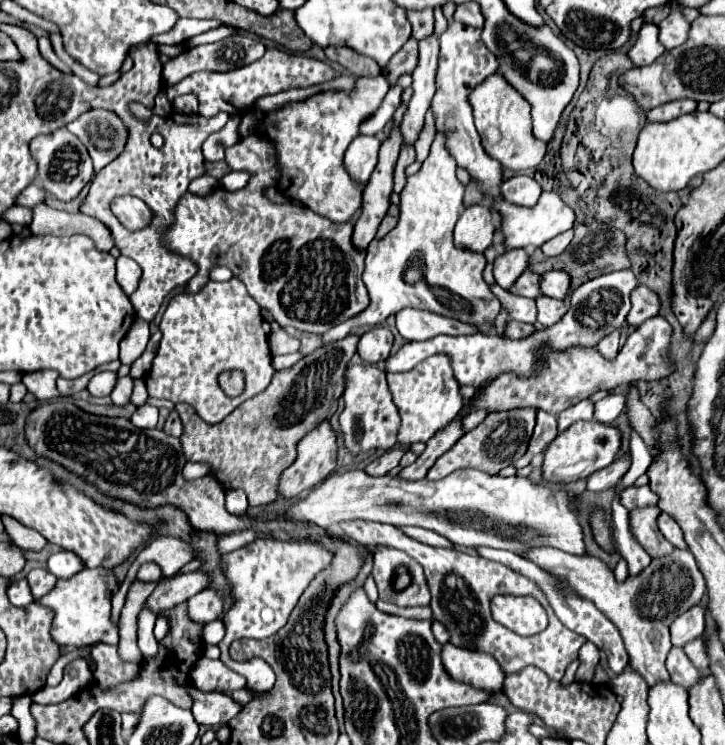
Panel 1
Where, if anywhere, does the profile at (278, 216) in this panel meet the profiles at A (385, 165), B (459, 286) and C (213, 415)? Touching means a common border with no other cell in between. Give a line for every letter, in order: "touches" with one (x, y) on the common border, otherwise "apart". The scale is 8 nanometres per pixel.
A: touches (354, 242)
B: touches (367, 293)
C: touches (247, 291)

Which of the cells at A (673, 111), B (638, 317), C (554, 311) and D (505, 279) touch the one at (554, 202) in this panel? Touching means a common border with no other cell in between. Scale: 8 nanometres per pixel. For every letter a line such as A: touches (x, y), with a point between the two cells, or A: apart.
A: apart
B: apart
C: apart
D: touches (518, 248)

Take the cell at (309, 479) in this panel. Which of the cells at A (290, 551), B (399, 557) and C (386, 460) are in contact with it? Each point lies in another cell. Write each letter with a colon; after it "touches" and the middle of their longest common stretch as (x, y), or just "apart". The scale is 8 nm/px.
A: apart
B: apart
C: apart

